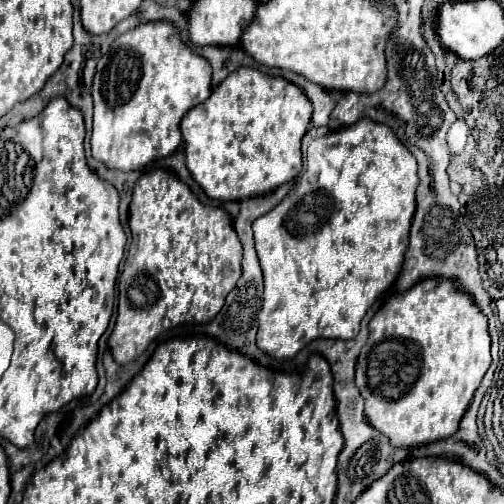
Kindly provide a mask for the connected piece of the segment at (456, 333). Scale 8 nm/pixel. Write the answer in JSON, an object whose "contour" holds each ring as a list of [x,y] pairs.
{"contour":[[[422,279],[418,281],[414,287],[410,287],[406,293],[394,295],[370,321],[370,337],[366,341],[366,345],[360,351],[358,363],[356,363],[356,387],[360,389],[362,397],[364,397],[364,415],[368,419],[368,423],[382,431],[388,439],[390,445],[394,447],[418,447],[418,445],[428,445],[432,441],[440,441],[440,439],[448,439],[450,435],[454,435],[454,431],[458,431],[458,423],[466,411],[466,407],[470,405],[474,391],[478,389],[484,373],[488,371],[490,363],[492,363],[492,355],[490,355],[490,335],[488,335],[488,319],[486,315],[476,307],[476,303],[470,299],[470,295],[466,295],[454,281],[450,279]]]}

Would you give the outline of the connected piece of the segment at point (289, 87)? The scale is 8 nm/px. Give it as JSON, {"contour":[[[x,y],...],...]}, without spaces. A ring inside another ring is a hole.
{"contour":[[[242,67],[228,75],[206,103],[184,115],[180,131],[186,167],[212,199],[242,201],[270,193],[302,171],[300,141],[310,115],[312,103],[294,83]]]}

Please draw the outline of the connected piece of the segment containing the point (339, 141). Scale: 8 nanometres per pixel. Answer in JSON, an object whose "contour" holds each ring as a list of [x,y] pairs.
{"contour":[[[362,117],[356,123],[352,123],[350,127],[332,131],[324,137],[314,139],[308,145],[308,165],[302,171],[302,175],[296,179],[296,183],[292,185],[292,189],[288,191],[288,195],[266,215],[258,217],[252,223],[254,229],[254,239],[256,239],[256,251],[258,251],[258,259],[260,259],[260,267],[264,271],[264,303],[262,309],[258,313],[258,347],[274,357],[274,359],[290,359],[294,357],[300,349],[304,349],[312,339],[318,337],[326,337],[326,339],[354,339],[360,331],[360,321],[366,315],[366,311],[374,305],[374,301],[378,299],[378,295],[382,291],[386,291],[396,277],[402,271],[402,263],[404,263],[404,253],[408,249],[408,233],[410,233],[410,225],[412,225],[412,215],[416,209],[414,203],[414,191],[418,187],[418,171],[416,171],[416,159],[414,155],[396,139],[394,131],[384,125],[384,123],[376,123],[370,117]]]}

